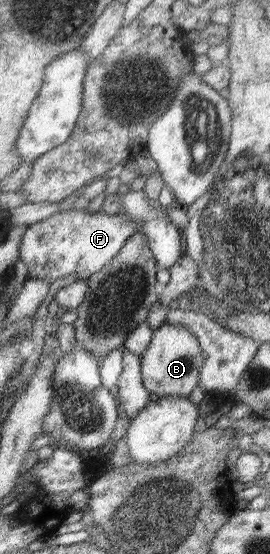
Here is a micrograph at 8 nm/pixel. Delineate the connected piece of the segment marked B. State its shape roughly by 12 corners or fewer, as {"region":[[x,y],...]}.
{"region":[[162,324],[140,356],[143,385],[182,396],[204,363],[196,334]]}

